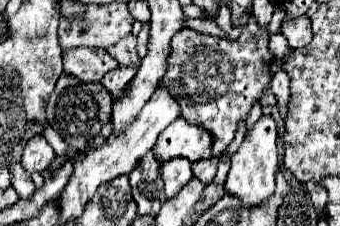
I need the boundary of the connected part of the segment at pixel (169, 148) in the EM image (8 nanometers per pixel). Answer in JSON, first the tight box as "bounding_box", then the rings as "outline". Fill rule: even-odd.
{"bounding_box":[155,119,213,163],"outline":[[[185,119],[173,121],[157,139],[155,155],[159,163],[165,163],[173,157],[185,157],[191,163],[211,157],[213,137],[197,125],[189,125]]]}

